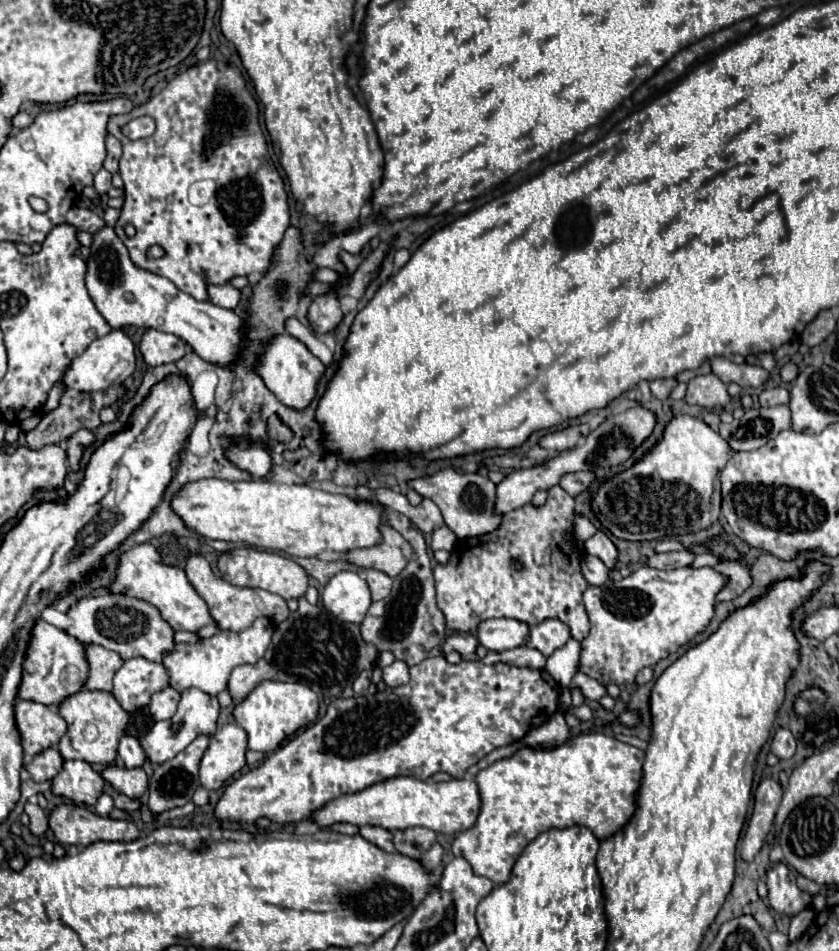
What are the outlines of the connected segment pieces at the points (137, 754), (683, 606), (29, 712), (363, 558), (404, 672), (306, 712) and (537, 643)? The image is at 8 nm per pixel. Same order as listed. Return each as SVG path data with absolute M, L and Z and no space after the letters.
M121 736L121 740L119 740L119 758L125 762L125 768L143 766L145 754L141 752L141 746L137 744L137 738Z
M643 566L623 578L621 582L607 582L603 586L587 586L583 592L583 604L591 620L591 632L581 642L581 666L579 672L595 678L603 686L609 684L631 684L635 674L645 666L655 666L659 660L677 652L679 646L687 644L695 634L699 634L713 618L715 594L725 586L725 576L717 574L713 568L675 568L675 570L655 570Z
M17 700L15 722L21 736L21 746L27 756L51 748L65 734L65 720L45 704Z
M383 524L381 528L381 544L373 546L373 548L365 548L365 550L349 550L345 554L345 562L357 566L357 568L373 568L379 572L385 572L387 576L395 578L409 560L413 560L415 552L411 548L411 544L391 526Z
M395 660L391 666L383 668L383 682L389 688L397 688L401 684L409 682L409 666L401 660Z
M261 682L243 702L233 710L235 722L247 732L249 748L257 752L273 752L287 736L317 720L319 698L307 684L301 682Z
M547 620L539 626L529 628L527 646L539 650L543 656L551 656L557 648L565 646L567 640L569 640L567 626L559 620Z

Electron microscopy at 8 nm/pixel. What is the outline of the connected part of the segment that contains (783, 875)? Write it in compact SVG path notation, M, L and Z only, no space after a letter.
M783 862L773 864L771 870L767 872L767 888L769 904L775 912L795 916L811 904L811 896L797 888L793 870Z

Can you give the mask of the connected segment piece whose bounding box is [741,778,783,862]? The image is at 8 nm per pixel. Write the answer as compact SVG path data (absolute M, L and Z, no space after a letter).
M765 778L757 786L753 814L751 814L745 838L741 842L741 858L745 862L751 862L759 854L759 850L761 850L769 830L771 830L775 812L781 804L781 794L783 794L781 786L775 778Z

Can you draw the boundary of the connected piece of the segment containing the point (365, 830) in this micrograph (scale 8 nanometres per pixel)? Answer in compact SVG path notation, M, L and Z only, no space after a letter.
M361 826L359 834L365 840L369 840L371 844L379 846L381 850L395 852L395 848L393 848L393 834L389 830L385 830L385 828L379 828L379 826Z

